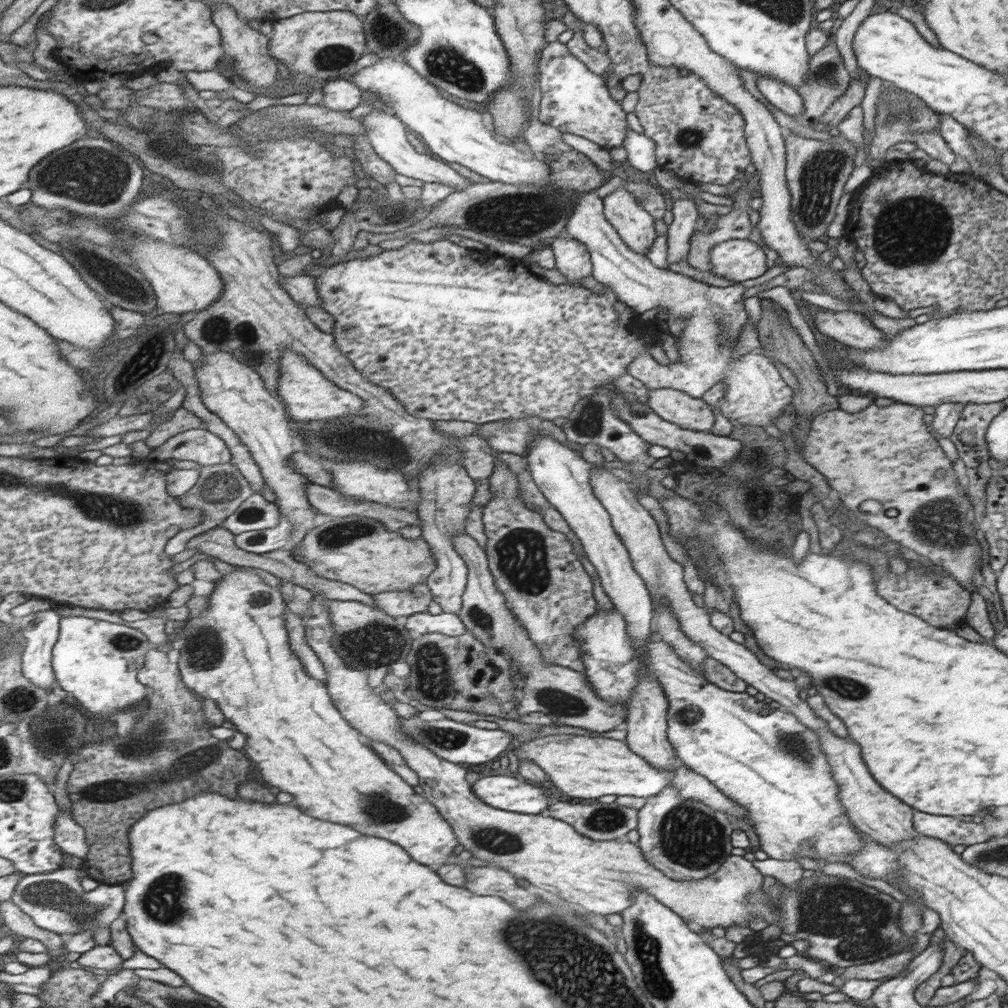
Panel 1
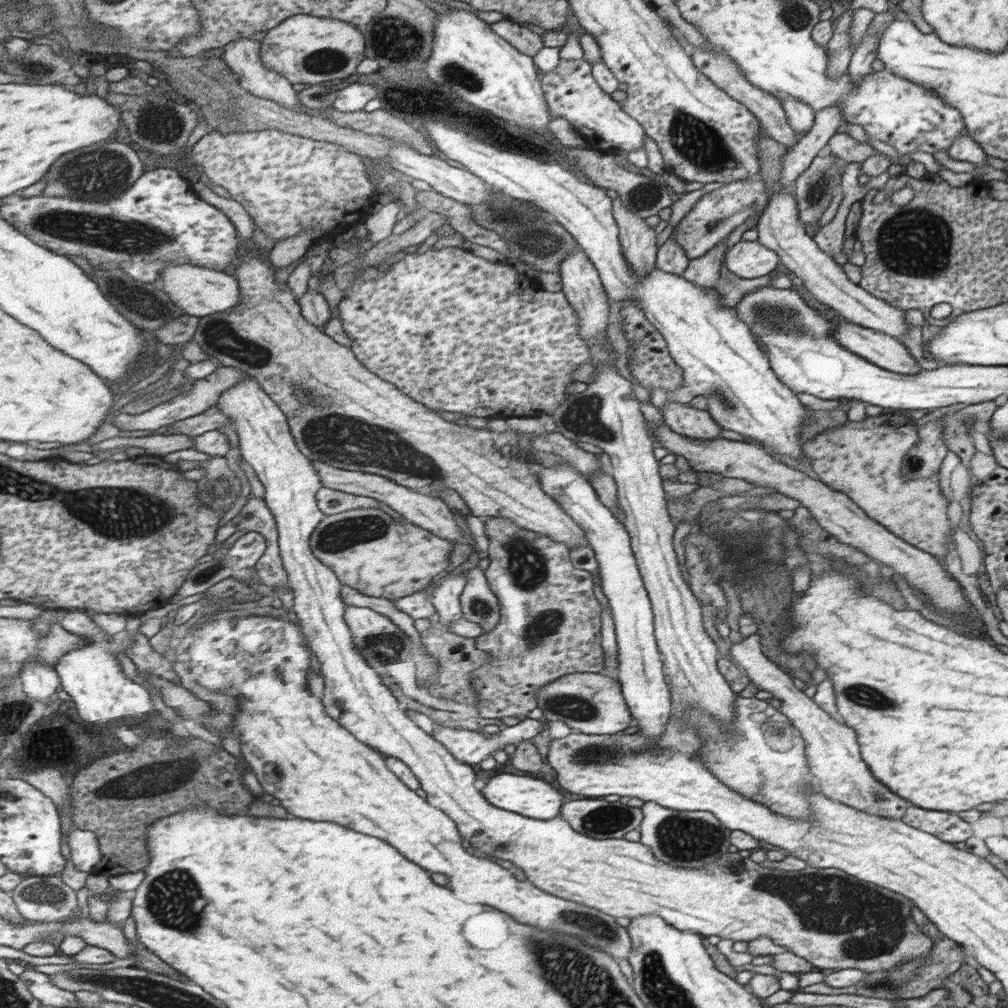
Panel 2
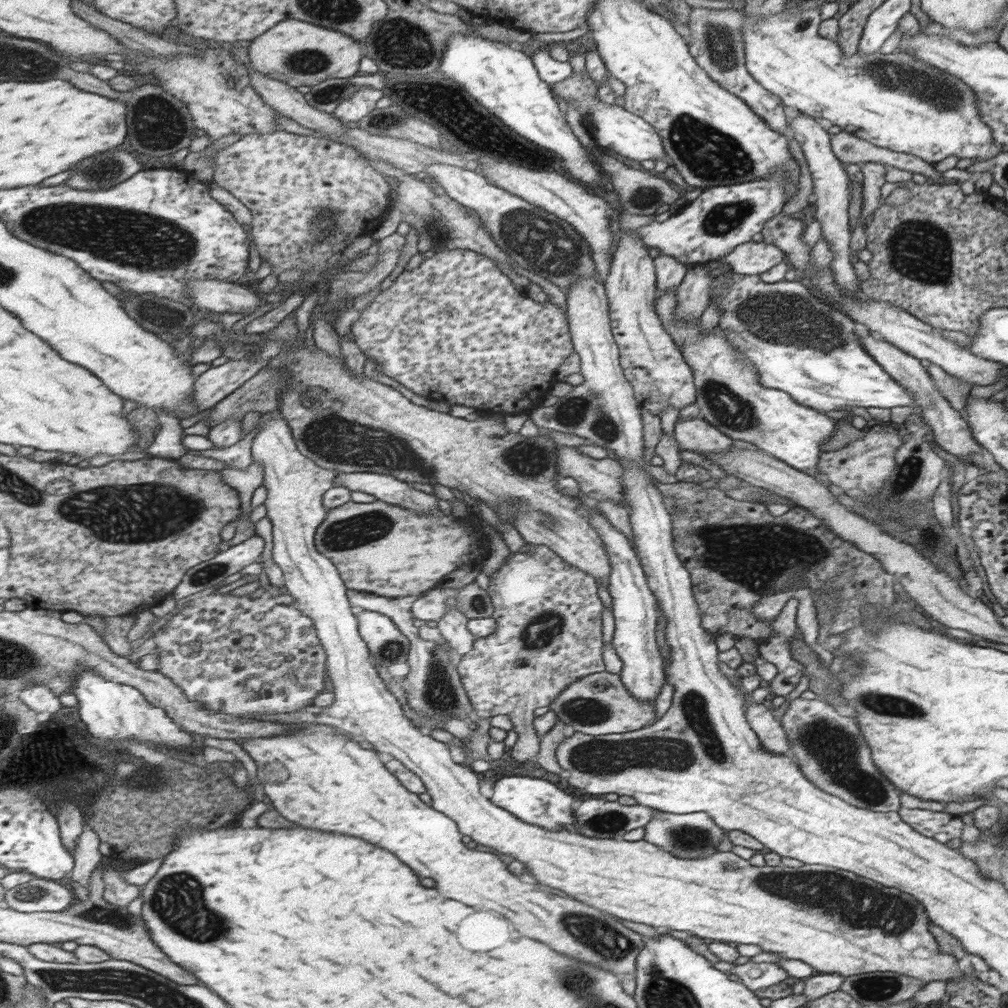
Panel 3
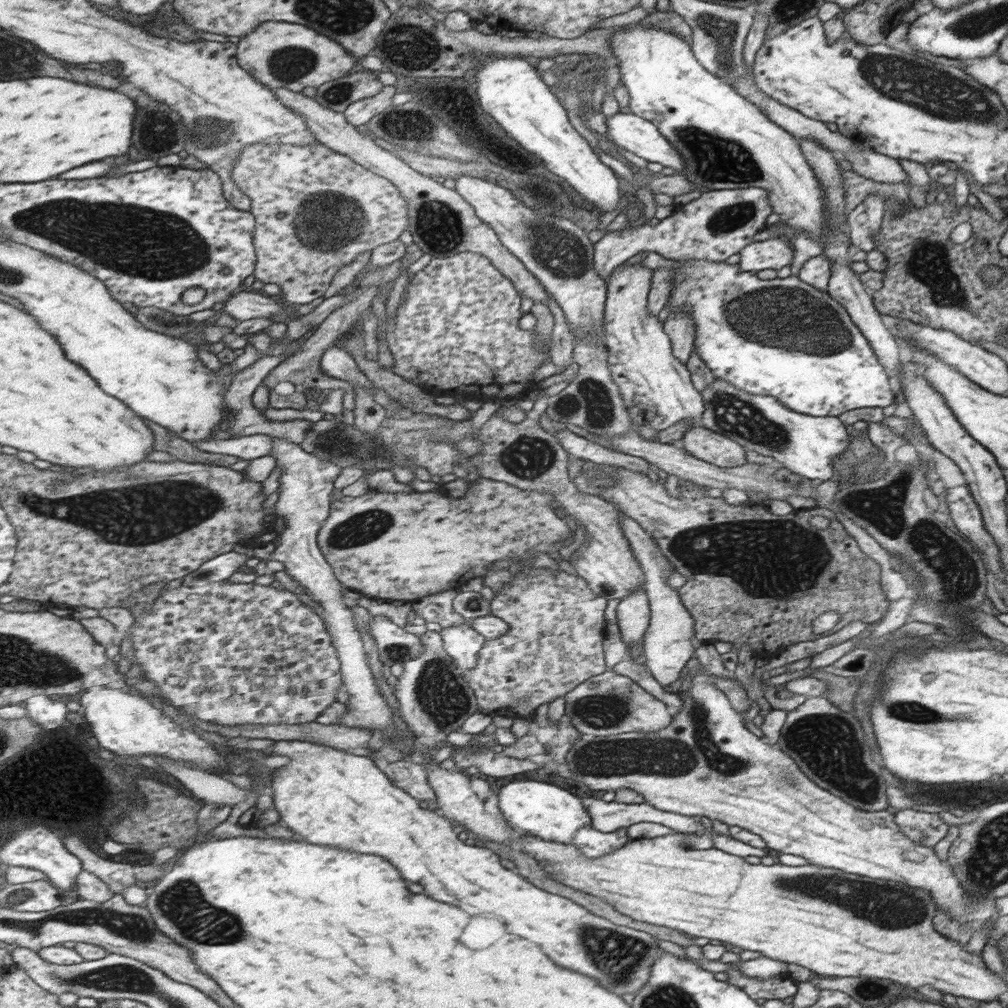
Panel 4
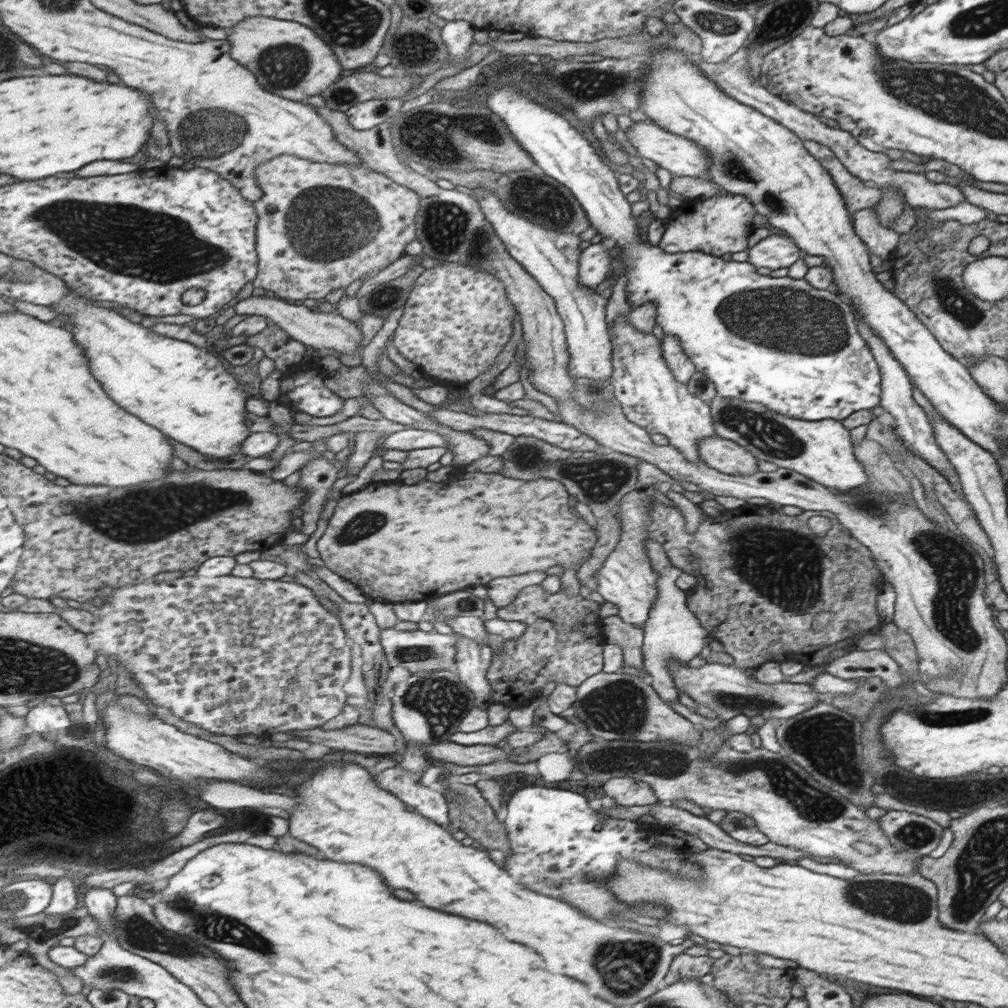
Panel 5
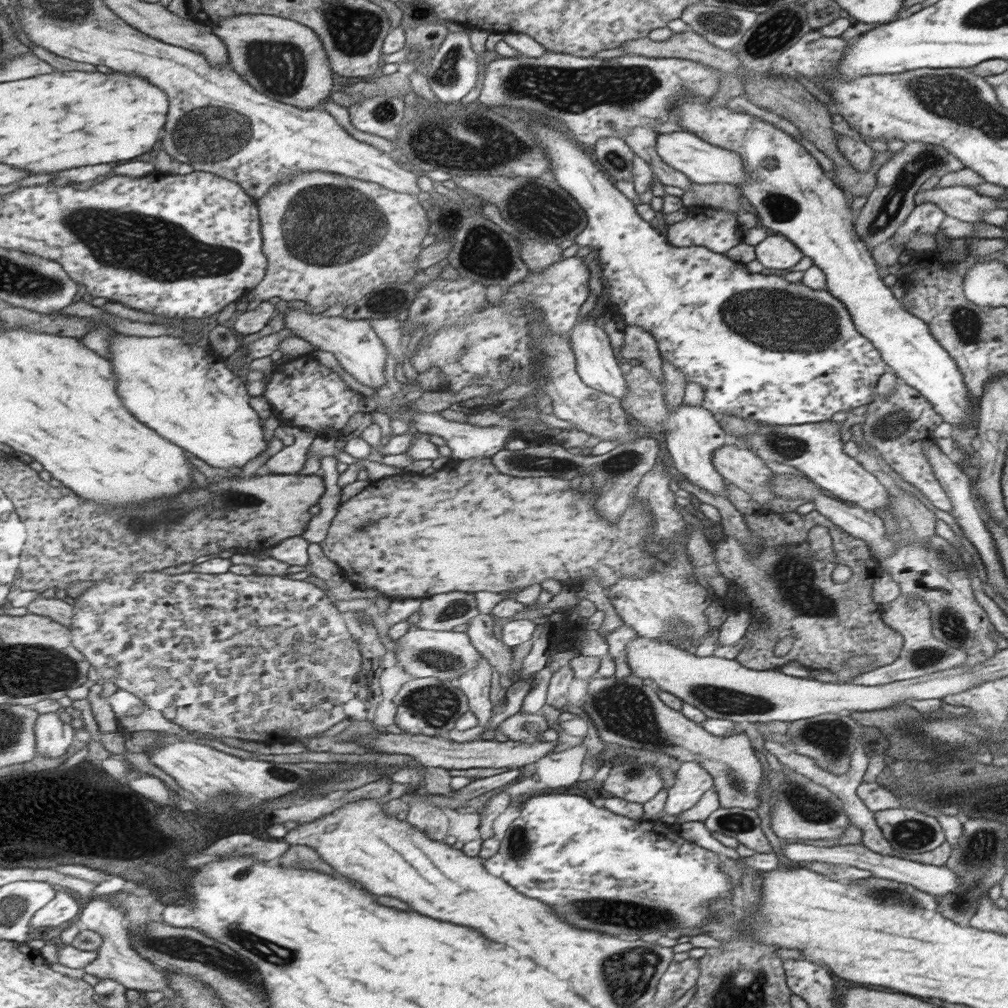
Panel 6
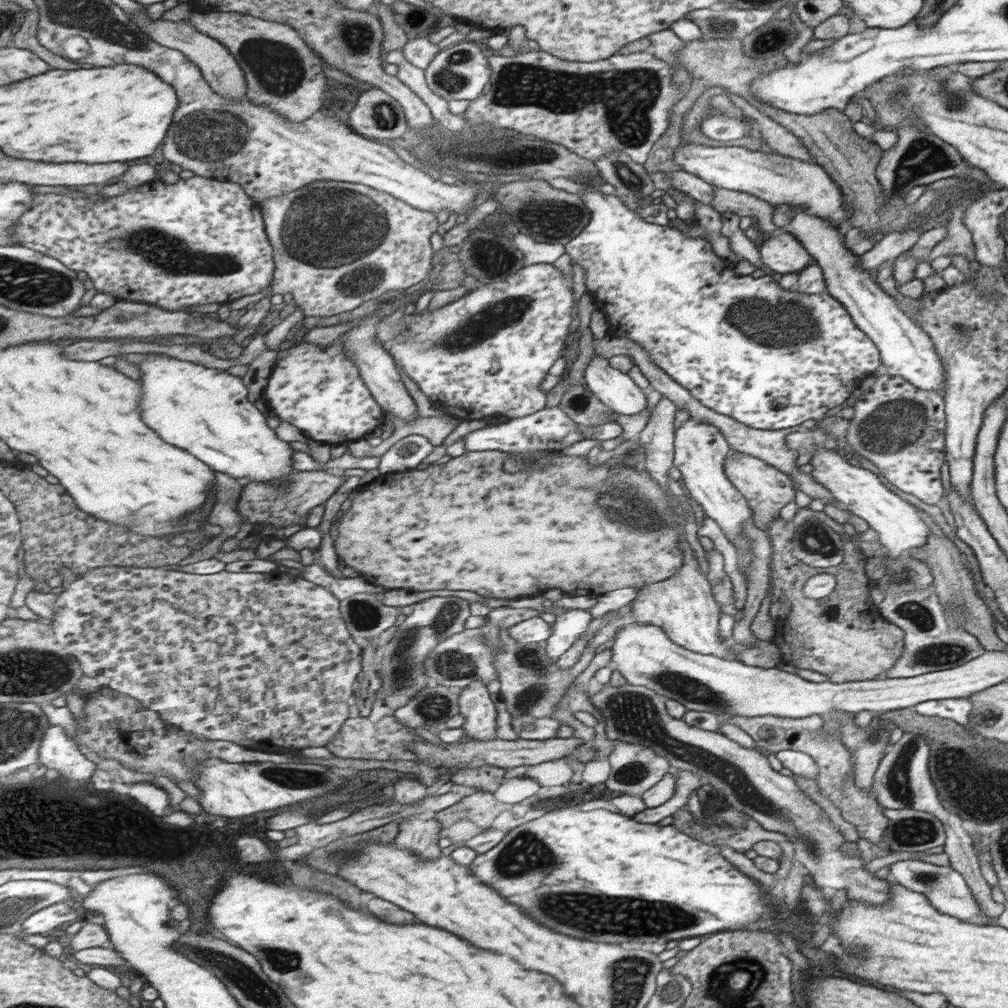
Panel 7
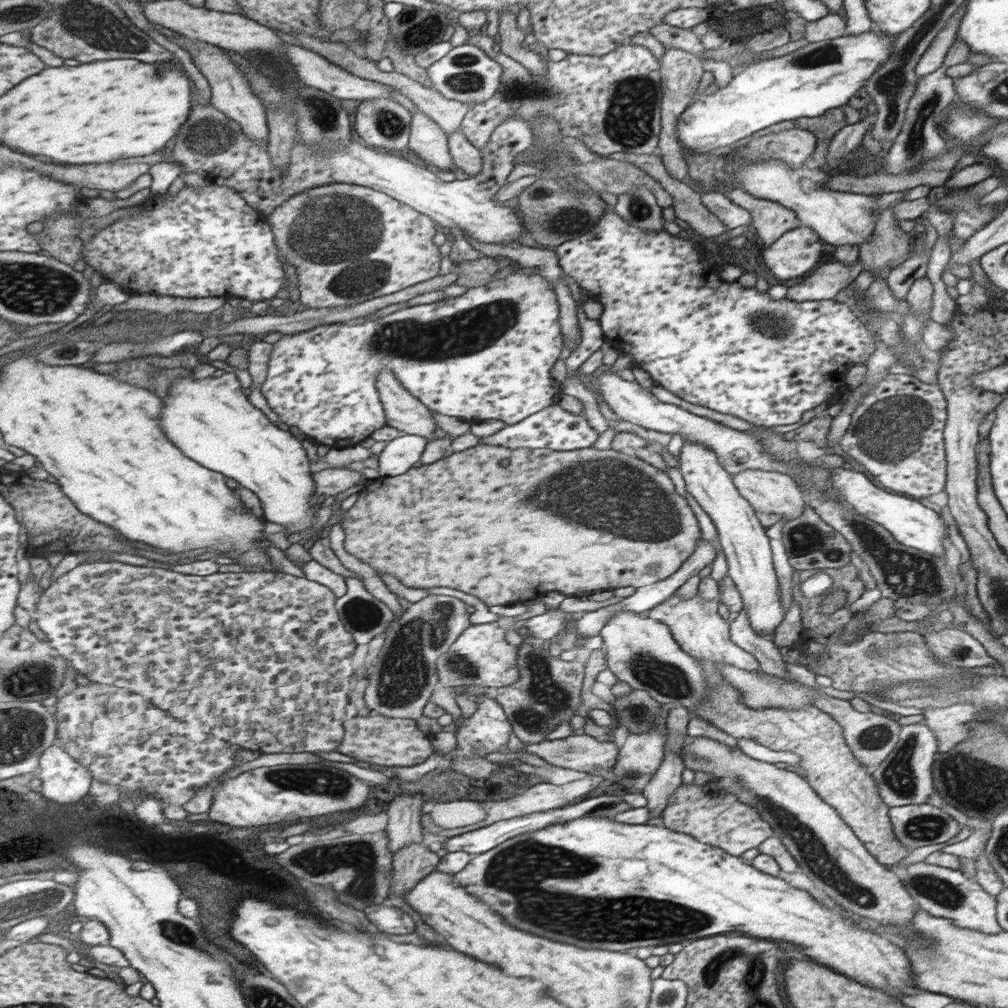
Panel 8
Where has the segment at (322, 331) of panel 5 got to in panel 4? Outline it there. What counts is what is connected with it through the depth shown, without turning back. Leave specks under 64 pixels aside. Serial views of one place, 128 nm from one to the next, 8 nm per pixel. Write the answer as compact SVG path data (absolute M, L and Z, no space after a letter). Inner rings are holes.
M240 291L225 302L224 312L240 321L274 318L278 314L284 314L284 305L278 304L264 292Z

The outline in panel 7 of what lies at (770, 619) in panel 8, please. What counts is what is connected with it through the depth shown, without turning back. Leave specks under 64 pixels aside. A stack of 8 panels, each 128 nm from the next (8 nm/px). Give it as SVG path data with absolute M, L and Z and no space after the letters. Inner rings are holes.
M689 418L676 431L674 467L682 474L686 494L696 500L708 518L716 521L728 541L737 549L739 567L747 580L745 568L753 561L753 552L751 541L744 533L744 524L753 522L753 513L746 497L736 490L729 477L724 476L724 460L728 459L730 450L728 441L716 426Z

